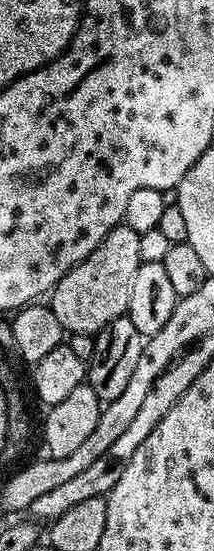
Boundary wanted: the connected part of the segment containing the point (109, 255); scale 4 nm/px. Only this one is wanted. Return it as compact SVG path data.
M128 224L117 225L73 270L69 270L49 293L49 306L57 314L64 333L95 336L117 318L127 315L129 290L139 269L141 258L139 233Z

